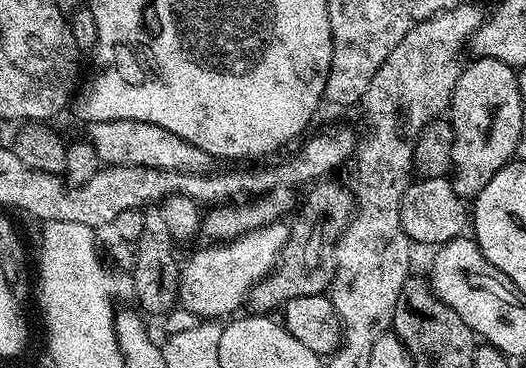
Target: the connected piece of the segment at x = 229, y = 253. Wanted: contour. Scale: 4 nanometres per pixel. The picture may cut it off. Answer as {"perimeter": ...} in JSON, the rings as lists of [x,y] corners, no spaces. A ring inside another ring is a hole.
{"perimeter":[[[278,220],[258,230],[250,230],[241,238],[195,251],[180,267],[177,290],[180,309],[194,314],[197,320],[225,320],[236,315],[240,311],[237,309],[246,305],[251,288],[273,273],[289,239],[289,228],[288,221]]]}

